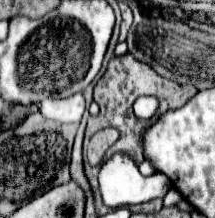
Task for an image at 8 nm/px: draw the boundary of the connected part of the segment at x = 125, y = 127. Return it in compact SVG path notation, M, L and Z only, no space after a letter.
M126 53L126 55L120 55L120 57L112 57L110 63L108 63L108 69L106 73L102 75L102 79L94 85L94 101L100 105L100 113L98 113L98 129L100 127L106 127L102 131L98 131L90 143L88 143L88 151L86 151L86 157L88 157L88 163L90 165L100 165L102 159L104 159L104 153L108 151L108 157L112 155L112 151L126 151L130 157L134 157L136 163L142 163L144 161L144 133L146 129L150 129L150 123L144 123L140 121L134 113L132 113L132 103L136 101L136 97L140 95L154 95L160 99L160 109L166 113L170 109L178 109L182 107L186 101L190 101L194 95L198 93L196 87L192 85L178 85L176 81L168 81L168 79L162 79L152 67L148 67L146 63L140 63L134 55Z

